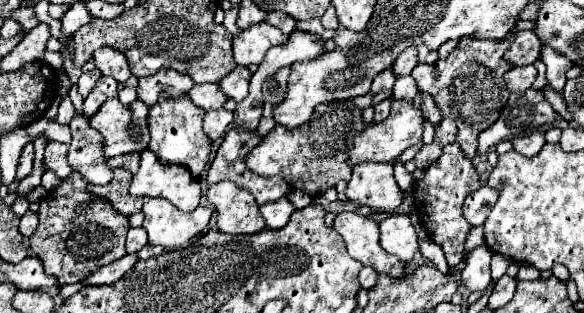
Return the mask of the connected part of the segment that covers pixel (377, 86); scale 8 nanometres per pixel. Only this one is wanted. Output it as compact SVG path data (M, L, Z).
M388 68L388 72L382 72L380 76L374 78L374 82L372 82L372 90L370 90L370 92L372 92L374 96L378 96L380 92L388 92L388 90L392 90L394 82L396 82L396 78L392 76L392 70Z

